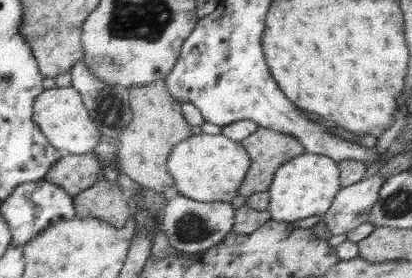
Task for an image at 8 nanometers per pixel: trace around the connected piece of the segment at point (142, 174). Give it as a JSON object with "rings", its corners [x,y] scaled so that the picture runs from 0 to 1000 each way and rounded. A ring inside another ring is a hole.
{"rings":[[[396,281],[362,306],[318,306],[313,320],[313,374],[323,403],[316,457],[289,486],[294,536],[282,561],[291,579],[291,608],[342,673],[376,683],[396,698],[422,665],[420,633],[408,619],[405,572],[430,514],[468,486],[466,453],[451,435],[444,374],[425,363],[405,320]]]}

